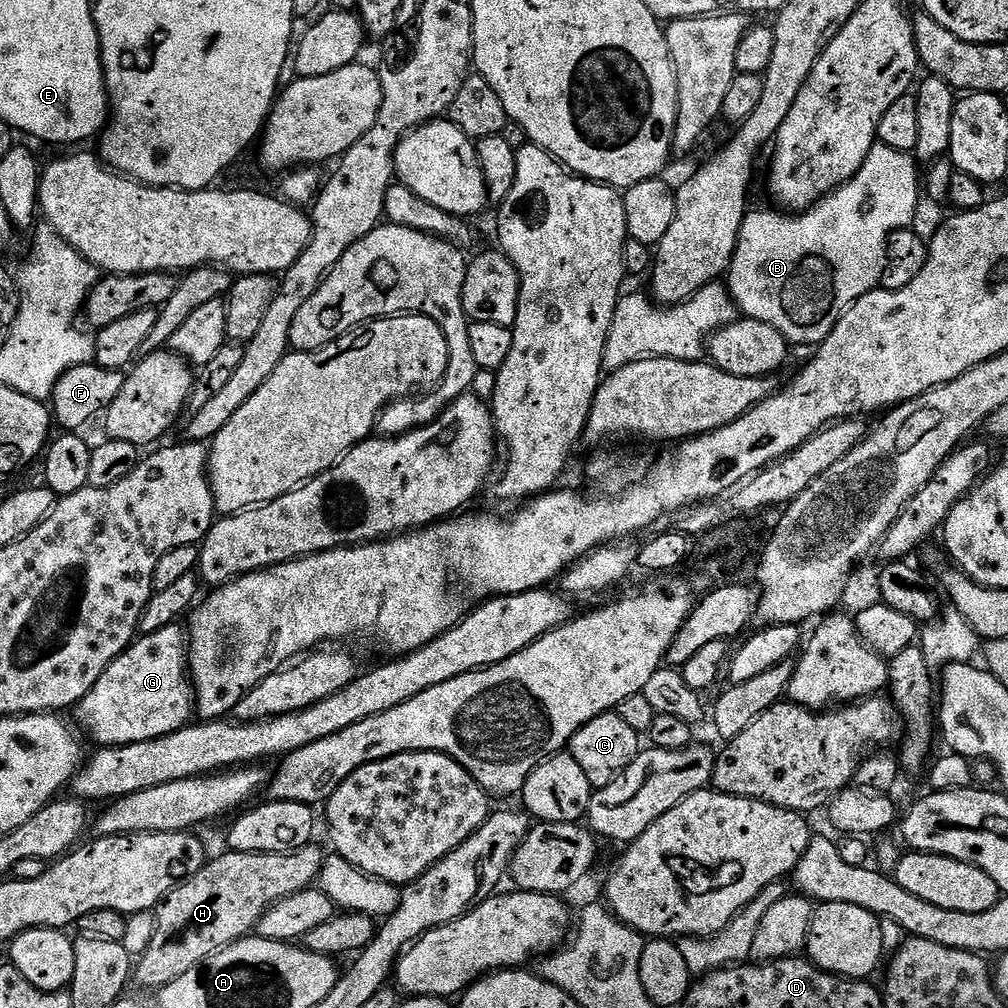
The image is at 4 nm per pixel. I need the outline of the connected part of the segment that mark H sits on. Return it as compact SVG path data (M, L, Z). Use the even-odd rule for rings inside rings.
M308 843L297 852L274 854L246 854L245 852L225 851L225 856L217 860L209 859L204 869L189 876L182 884L177 884L155 909L156 929L150 938L148 948L134 964L134 980L144 988L159 990L174 982L186 970L203 964L209 956L222 951L236 940L243 940L255 929L262 914L278 903L282 898L298 894L303 888L313 887L317 883L320 867L324 865L325 849L315 848L315 843Z

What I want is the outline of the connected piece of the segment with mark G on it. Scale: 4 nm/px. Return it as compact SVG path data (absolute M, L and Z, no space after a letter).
M179 623L133 640L118 659L110 662L102 678L98 678L96 685L75 705L76 718L84 726L83 735L88 735L96 746L116 748L120 744L162 738L185 727L194 716L194 688L190 683L187 650L188 634Z

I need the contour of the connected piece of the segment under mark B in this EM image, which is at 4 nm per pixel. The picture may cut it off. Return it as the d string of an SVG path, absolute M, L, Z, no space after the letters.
M878 142L870 150L866 162L862 162L862 170L858 170L852 180L846 181L830 195L822 197L807 212L788 215L780 210L749 211L738 230L736 253L732 255L732 265L726 273L729 293L723 288L723 283L707 284L702 286L702 290L695 292L692 299L671 306L661 306L647 295L621 295L614 310L614 322L610 322L610 334L606 338L603 371L616 372L622 366L639 360L649 360L651 356L700 360L705 355L706 345L711 341L712 335L726 325L733 324L738 318L736 304L744 311L741 313L747 319L774 326L778 334L788 339L789 345L820 345L832 333L845 310L883 281L886 246L890 234L915 225L920 196L922 200L922 172L916 167L918 161L915 155L899 152Z

